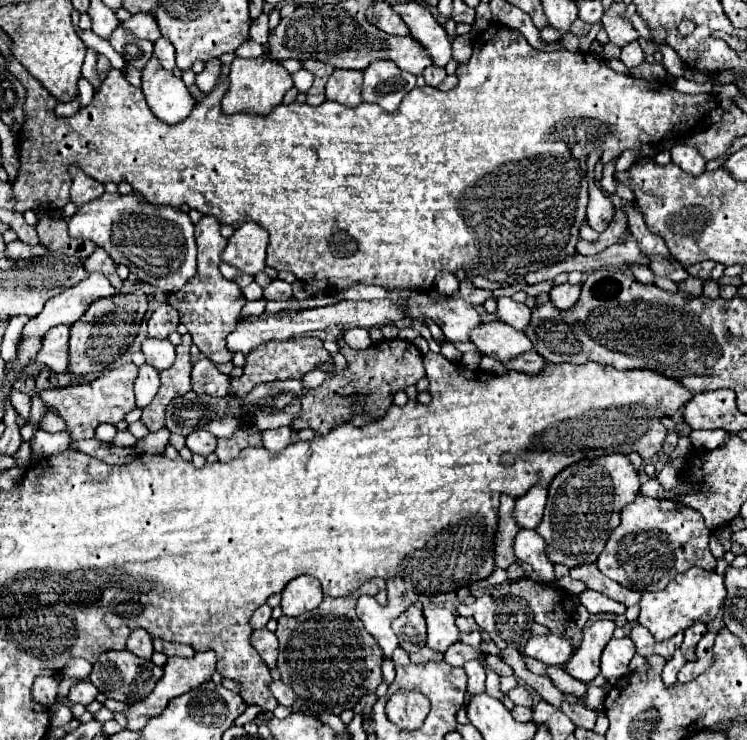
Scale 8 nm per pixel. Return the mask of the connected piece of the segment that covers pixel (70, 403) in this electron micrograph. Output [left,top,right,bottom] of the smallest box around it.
[42,364,138,442]

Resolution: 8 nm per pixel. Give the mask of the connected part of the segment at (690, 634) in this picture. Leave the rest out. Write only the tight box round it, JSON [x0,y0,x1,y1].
[682,624,706,662]

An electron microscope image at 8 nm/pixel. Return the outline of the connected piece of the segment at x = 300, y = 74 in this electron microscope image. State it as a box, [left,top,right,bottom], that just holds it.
[294,70,312,92]

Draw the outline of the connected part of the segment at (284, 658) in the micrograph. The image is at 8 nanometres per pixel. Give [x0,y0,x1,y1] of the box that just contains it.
[278,578,386,714]

